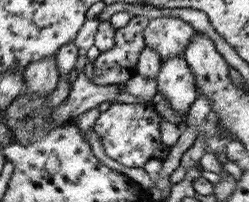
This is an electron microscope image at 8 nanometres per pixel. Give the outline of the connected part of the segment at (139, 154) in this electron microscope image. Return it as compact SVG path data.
M112 102L105 111L99 113L92 129L110 159L124 167L142 168L145 162L153 157L154 148L161 143L158 128L160 118L159 113L149 104Z

